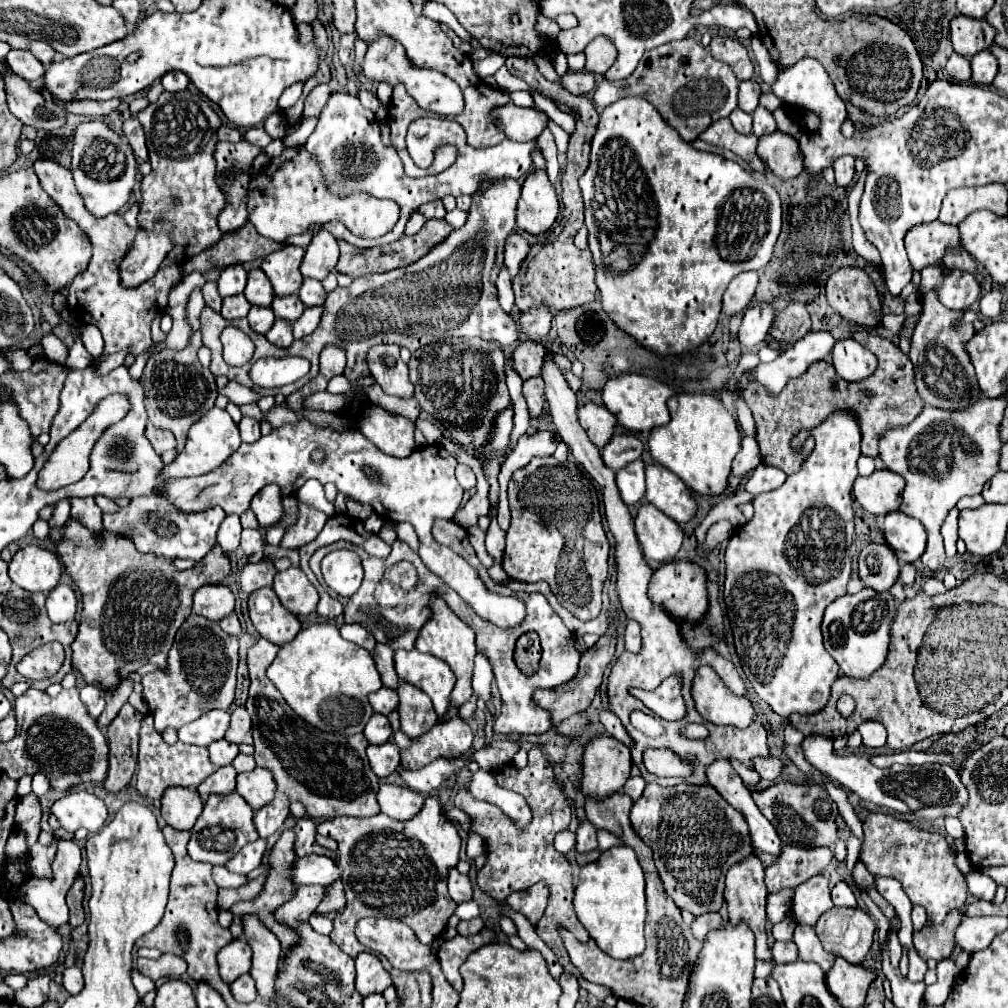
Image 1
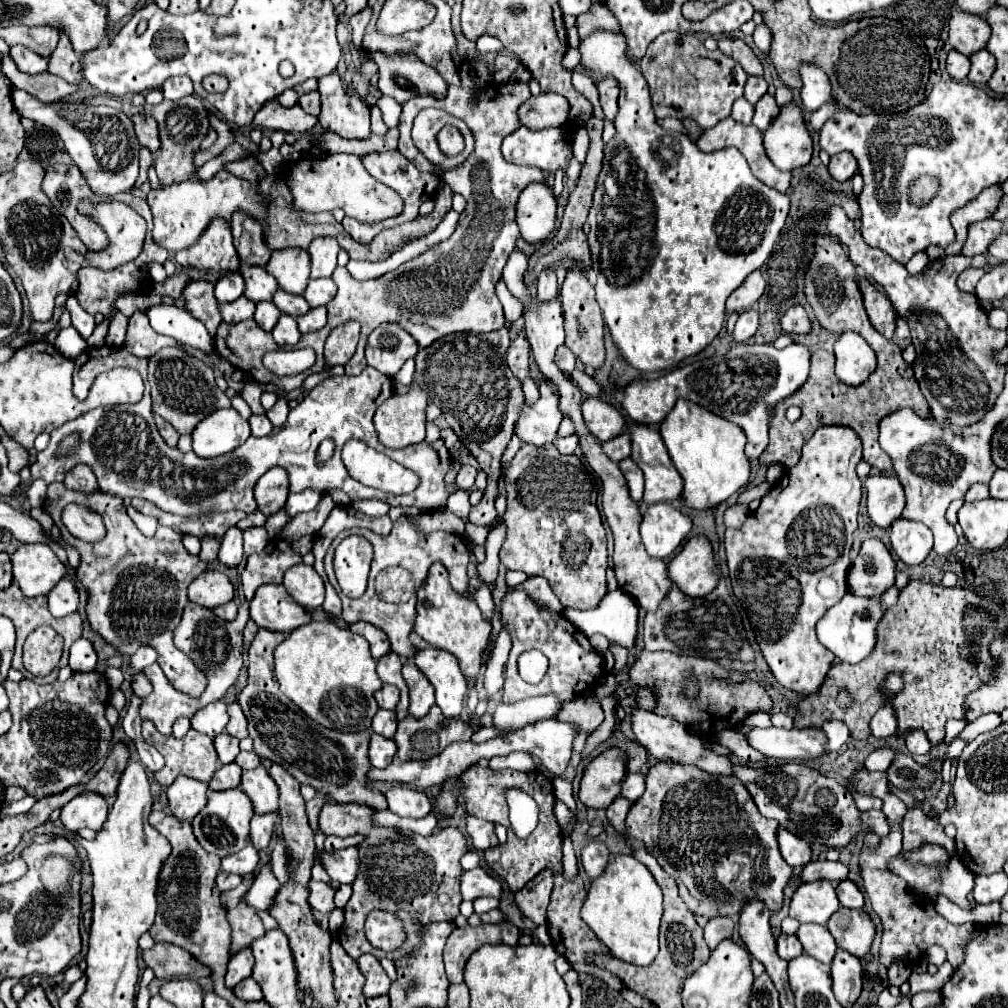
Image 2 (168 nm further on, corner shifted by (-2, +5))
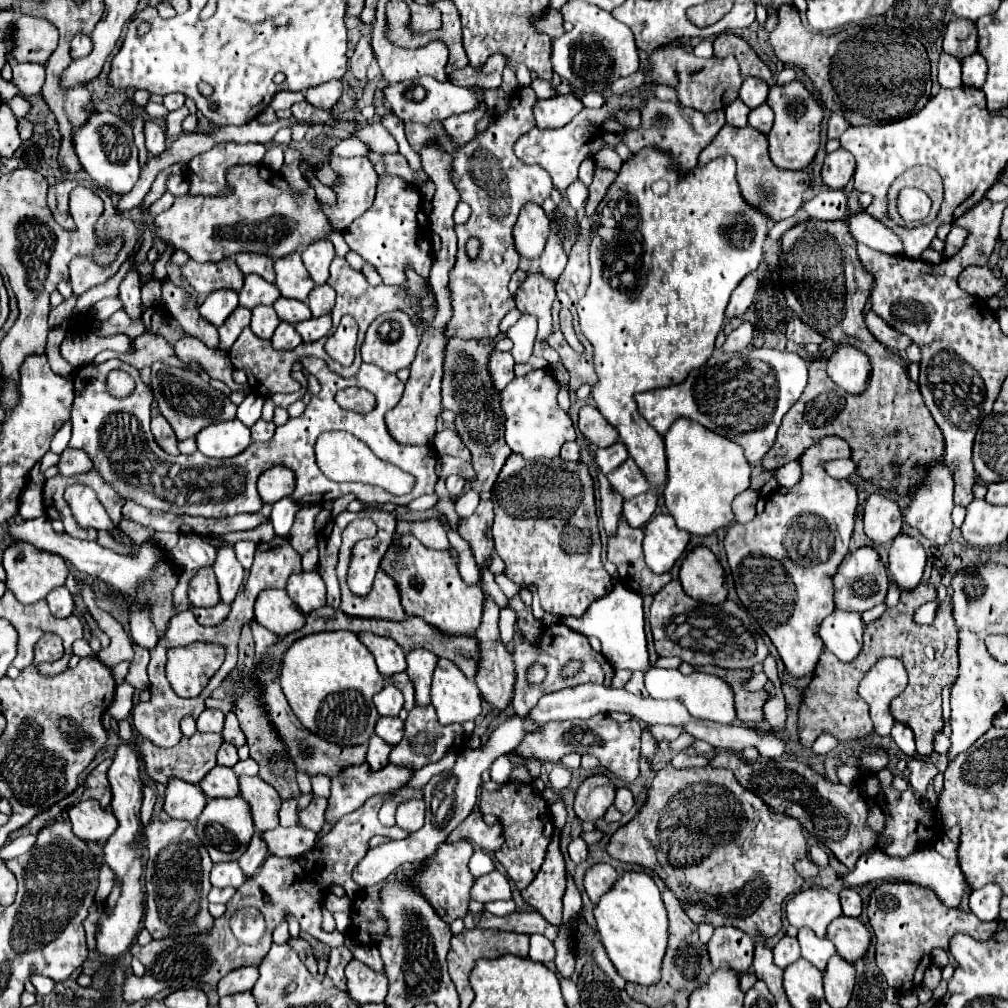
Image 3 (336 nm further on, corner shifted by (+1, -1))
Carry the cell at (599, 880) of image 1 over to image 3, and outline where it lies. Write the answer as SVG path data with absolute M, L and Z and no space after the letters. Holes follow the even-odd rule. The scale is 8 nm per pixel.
M594 864L586 870L584 888L590 900L598 902L594 906L594 918L608 958L612 960L612 964L616 966L624 980L648 986L660 980L660 962L668 942L666 908L662 904L656 882L648 874L624 872L624 876L618 878L618 882L616 878L618 874L610 864ZM602 892L606 894L602 896Z

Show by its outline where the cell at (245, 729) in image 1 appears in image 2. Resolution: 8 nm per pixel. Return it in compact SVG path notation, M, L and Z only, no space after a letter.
M231 702L227 706L227 712L229 712L229 724L227 724L227 732L235 738L247 738L247 720L245 720L245 714L241 712L241 706L237 702Z

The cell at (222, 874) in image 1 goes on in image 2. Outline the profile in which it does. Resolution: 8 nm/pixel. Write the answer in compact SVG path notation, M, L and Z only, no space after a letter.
M219 872L219 876L217 876L217 888L221 892L227 892L227 890L233 890L235 886L239 886L241 880L243 880L241 876L233 876L233 874L227 874L227 872Z

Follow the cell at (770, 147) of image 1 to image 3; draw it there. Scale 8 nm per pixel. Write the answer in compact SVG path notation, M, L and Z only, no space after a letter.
M800 80L786 86L772 86L766 104L774 110L774 126L768 134L770 160L782 170L804 170L818 152L820 146L820 120L822 108L804 88Z

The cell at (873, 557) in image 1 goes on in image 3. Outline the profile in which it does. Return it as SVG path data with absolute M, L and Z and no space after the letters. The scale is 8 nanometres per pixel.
M862 546L856 552L850 552L844 562L838 568L838 574L834 576L834 602L840 610L852 610L852 612L866 612L874 608L876 604L884 602L886 590L888 590L888 574L886 566L872 546Z

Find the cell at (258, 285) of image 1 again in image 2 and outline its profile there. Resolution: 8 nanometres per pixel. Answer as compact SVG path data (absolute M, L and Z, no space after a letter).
M243 266L241 276L245 278L245 296L253 302L271 300L277 290L277 280L261 266Z

